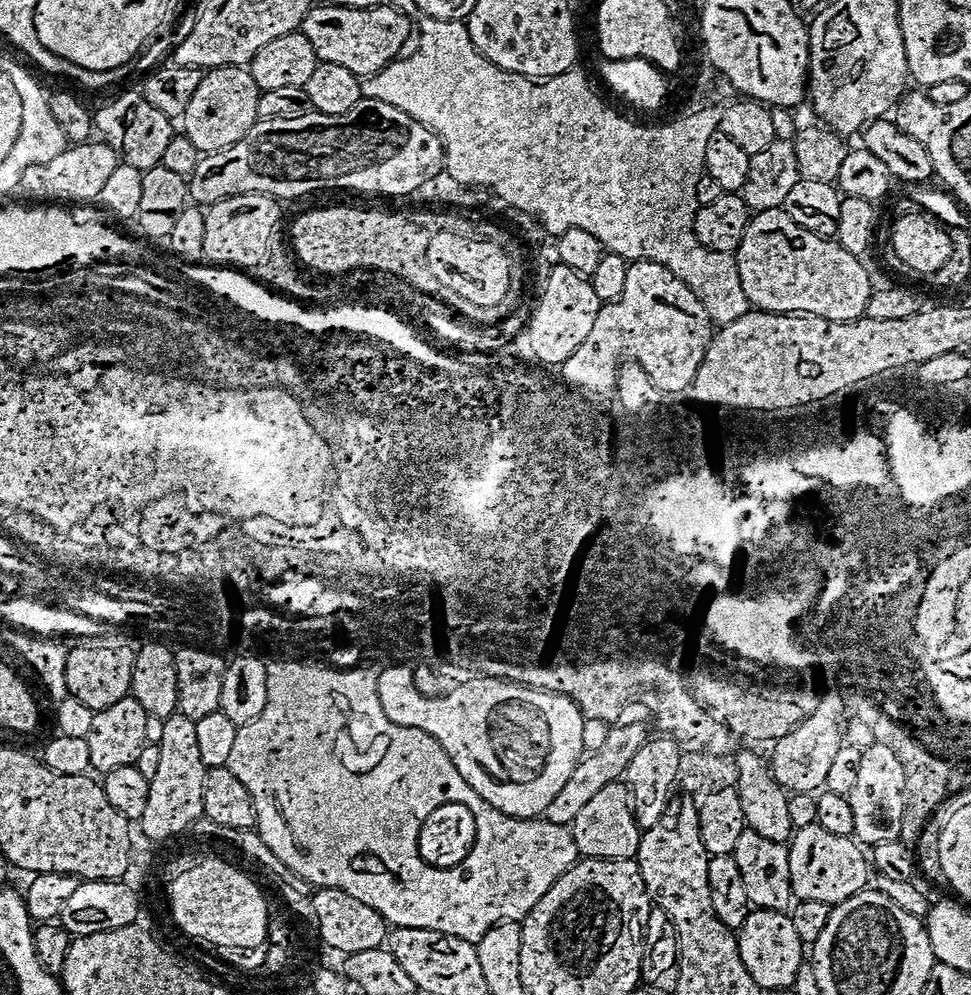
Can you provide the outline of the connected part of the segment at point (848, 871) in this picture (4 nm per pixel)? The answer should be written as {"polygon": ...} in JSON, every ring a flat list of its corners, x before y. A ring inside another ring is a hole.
{"polygon":[[817,823,793,831,788,857,792,894,796,900,813,900,835,906,856,892,863,892,869,883,870,864,865,849,852,836,830,834,830,830]]}

